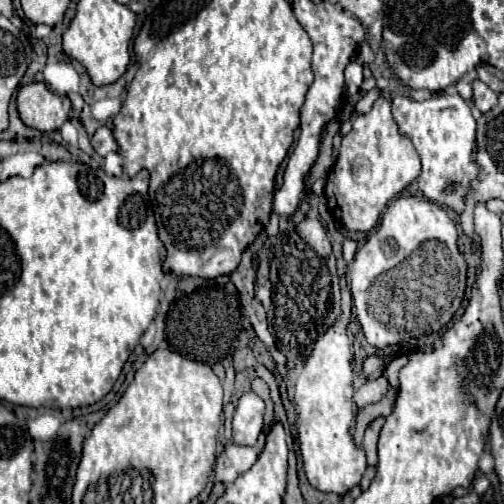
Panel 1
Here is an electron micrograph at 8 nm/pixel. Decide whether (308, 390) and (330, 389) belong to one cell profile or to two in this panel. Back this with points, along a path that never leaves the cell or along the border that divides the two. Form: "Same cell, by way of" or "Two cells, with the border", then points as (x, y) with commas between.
Same cell, by way of (319, 390)

